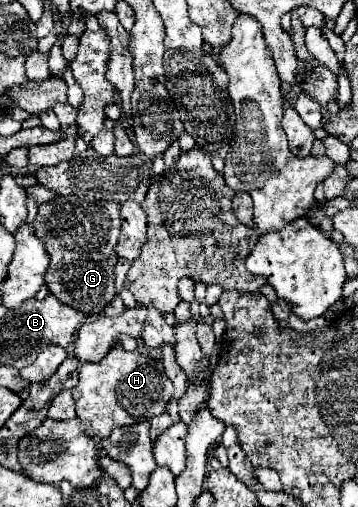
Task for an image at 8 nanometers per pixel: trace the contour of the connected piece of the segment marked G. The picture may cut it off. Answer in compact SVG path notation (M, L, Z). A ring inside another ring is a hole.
M55 196L53 200L39 206L39 212L33 220L33 232L43 242L49 254L49 270L45 274L45 284L49 290L67 306L83 310L91 316L103 312L103 308L115 298L115 274L113 268L117 264L115 244L121 232L121 212L117 202L85 202L85 198L77 196Z

